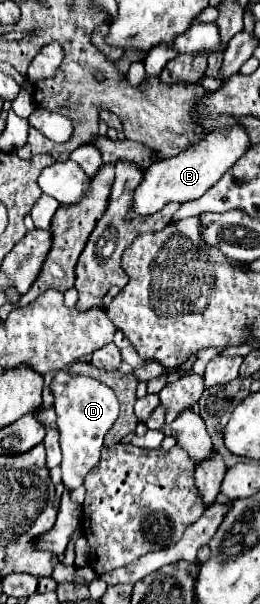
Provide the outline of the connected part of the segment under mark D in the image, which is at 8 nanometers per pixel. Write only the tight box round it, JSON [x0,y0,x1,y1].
[49,370,119,492]

